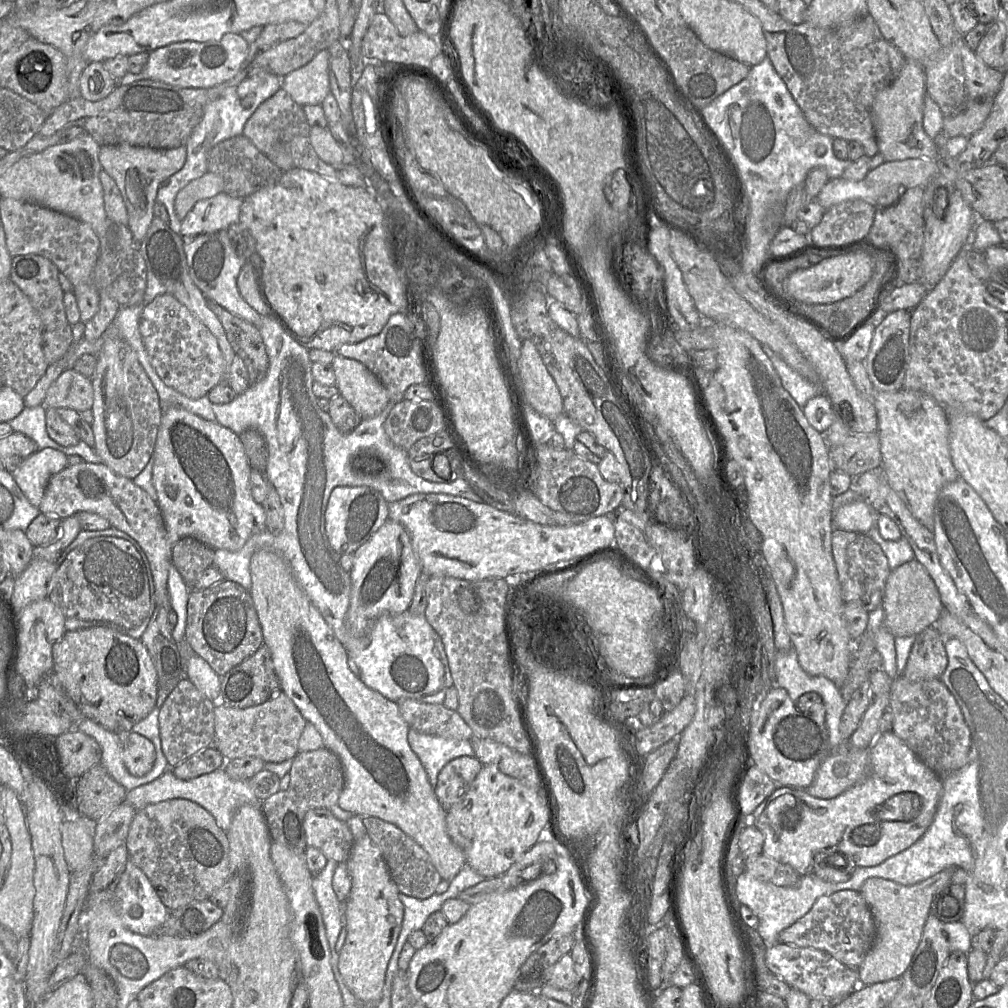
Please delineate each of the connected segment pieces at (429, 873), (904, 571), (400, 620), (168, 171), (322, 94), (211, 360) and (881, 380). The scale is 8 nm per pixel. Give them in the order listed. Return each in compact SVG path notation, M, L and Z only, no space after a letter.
M375 816L363 817L367 834L379 847L390 874L401 893L417 899L426 899L435 894L442 878L426 851L411 837L392 823Z
M913 559L891 570L881 603L883 625L895 637L917 635L935 625L943 612L939 592L924 566Z
M408 610L398 615L383 615L377 619L367 633L367 645L356 655L359 678L363 683L383 697L398 702L413 699L418 702L442 704L446 691L453 686L447 656L440 636L426 620L424 614L415 615Z
M128 144L101 145L99 161L116 182L128 213L128 225L134 242L139 244L145 237L152 219L153 207L161 182L179 171L185 164L186 146L177 148L151 148Z
M327 49L317 53L306 65L282 79L282 88L300 106L322 104L330 93L329 59Z
M170 293L159 295L144 306L139 330L156 373L175 391L199 399L222 381L225 361L215 337Z
M897 310L876 323L869 352L864 359L868 378L876 390L895 392L903 388L909 364L909 335L911 327L911 311Z

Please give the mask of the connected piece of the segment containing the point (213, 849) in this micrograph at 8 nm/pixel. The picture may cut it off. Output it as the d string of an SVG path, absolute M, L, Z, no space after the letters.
M186 799L165 800L146 805L136 811L124 844L129 859L150 880L168 910L177 909L194 901L209 900L210 896L227 883L229 877L229 843L213 816L200 805Z

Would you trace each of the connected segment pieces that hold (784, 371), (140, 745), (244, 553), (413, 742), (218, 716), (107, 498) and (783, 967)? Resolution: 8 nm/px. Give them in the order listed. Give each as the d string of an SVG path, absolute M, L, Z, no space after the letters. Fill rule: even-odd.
M762 345L762 349L777 372L782 386L791 395L799 407L803 408L808 400L820 393L824 393L822 392L822 387L815 385L802 377L771 348Z
M130 731L124 741L123 763L135 777L145 776L153 767L156 758L153 743L144 736Z
M262 316L258 330L269 359L266 376L231 402L213 404L212 409L216 421L237 435L249 428L263 435L268 448L264 477L279 495L284 511L284 528L280 532L266 529L254 534L238 551L215 550L212 566L220 571L224 580L250 591L253 553L261 549L274 552L288 564L297 583L342 643L352 584L350 572L341 566L342 554L330 545L325 530L325 511L334 488L368 486L378 491L388 503L419 493L448 494L476 503L485 502L465 479L435 483L412 471L407 450L394 445L384 430L384 422L396 404L392 401L376 416L363 419L353 431L341 433L329 414L318 406L312 390L314 379L308 349L294 340L272 316ZM366 453L382 459L384 469L381 472L371 475L354 469L354 459Z
M413 729L409 730L407 739L433 787L441 769L449 761L460 756L475 756L470 740L428 735Z
M283 692L266 702L245 709L230 708L221 703L214 707L213 747L227 760L257 757L265 763L280 763L294 759L299 753L298 741L307 721L292 700Z
M81 462L68 465L48 482L39 506L41 513L64 519L79 512L89 512L105 518L110 527L136 540L150 565L156 604L167 604L167 577L171 565L172 545L168 541L165 524L156 501L132 480L120 476L103 463Z
M778 943L766 949L765 964L777 978L791 988L805 993L810 999L828 999L839 1002L860 986L857 970L851 970L826 951L812 947L798 947Z

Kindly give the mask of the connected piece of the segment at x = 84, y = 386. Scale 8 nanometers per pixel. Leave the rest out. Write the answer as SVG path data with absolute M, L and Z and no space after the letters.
M65 369L49 387L42 406L77 412L92 410L94 392L91 380L73 369Z

